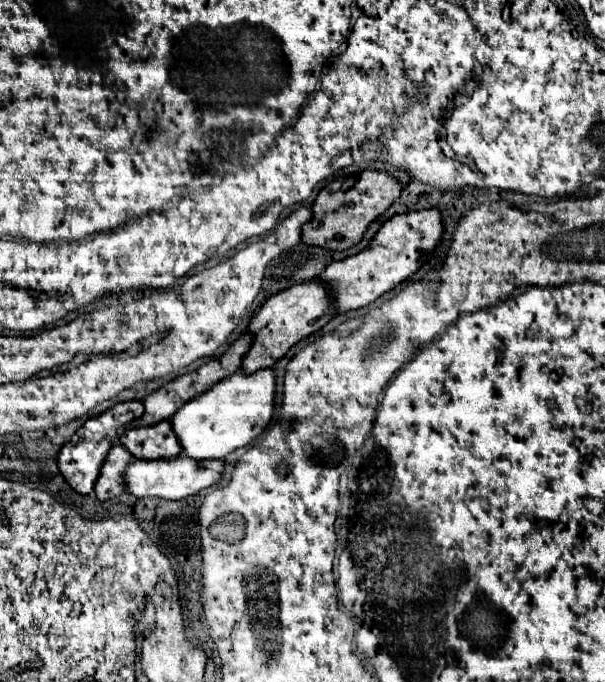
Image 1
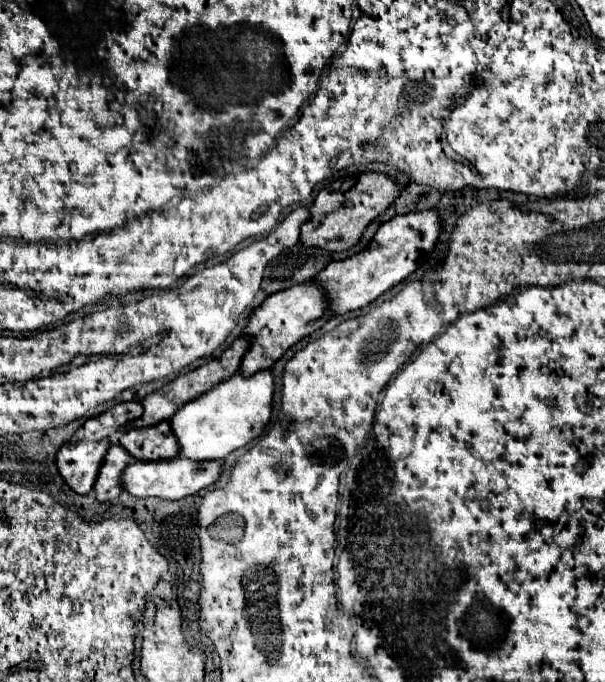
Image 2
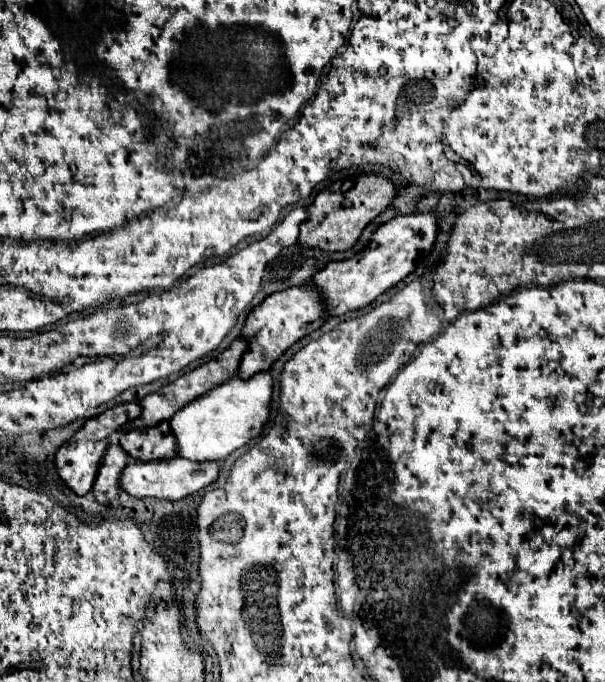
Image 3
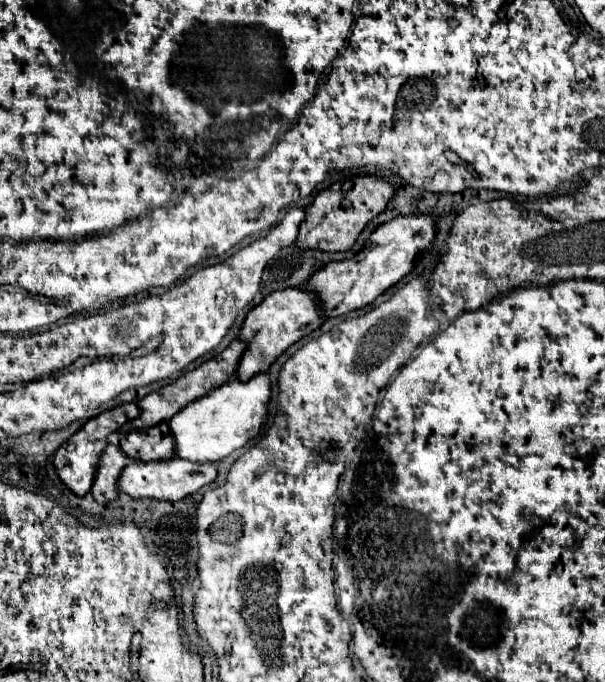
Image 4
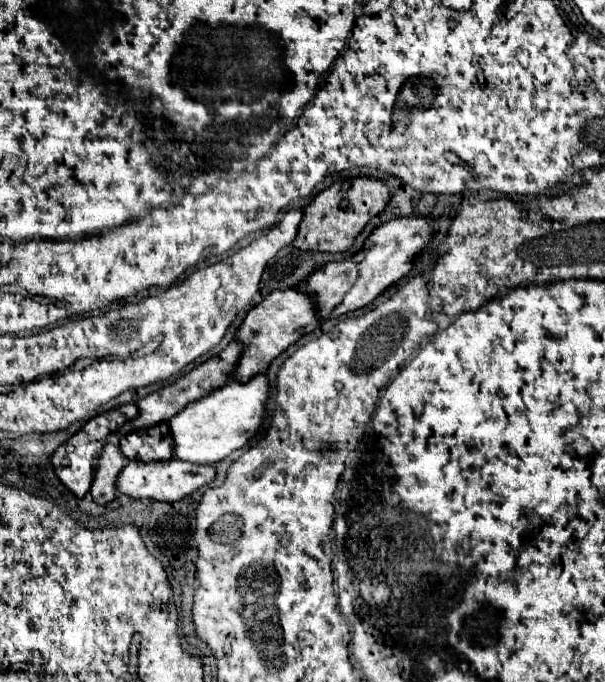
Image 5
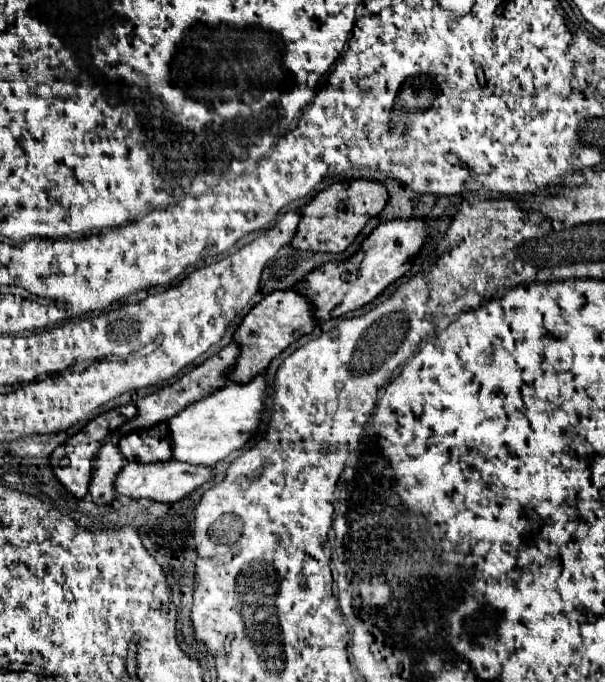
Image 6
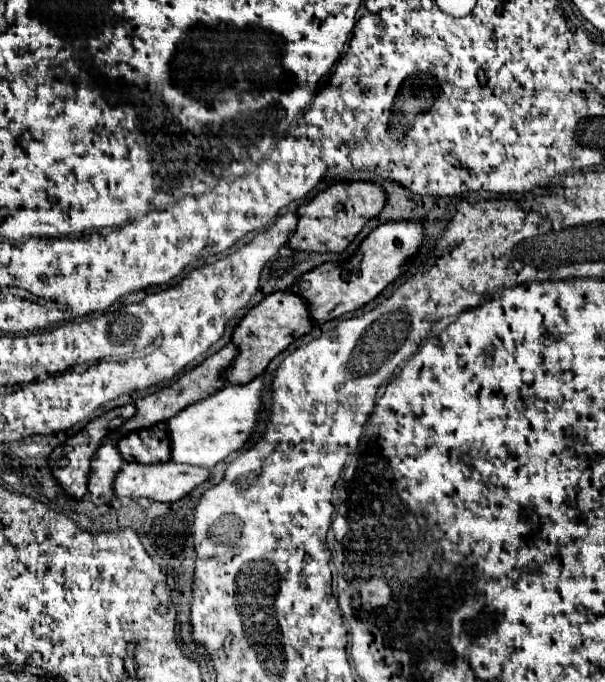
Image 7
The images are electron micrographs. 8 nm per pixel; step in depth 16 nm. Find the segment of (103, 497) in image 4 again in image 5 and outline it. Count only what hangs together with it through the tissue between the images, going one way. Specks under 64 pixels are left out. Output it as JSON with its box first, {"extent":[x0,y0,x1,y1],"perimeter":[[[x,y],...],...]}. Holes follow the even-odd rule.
{"extent":[90,442,126,504],"perimeter":[[[108,442],[104,452],[100,452],[100,460],[96,460],[96,476],[92,476],[90,494],[96,504],[108,504],[116,498],[116,478],[120,470],[126,466],[126,458],[118,446]]]}

